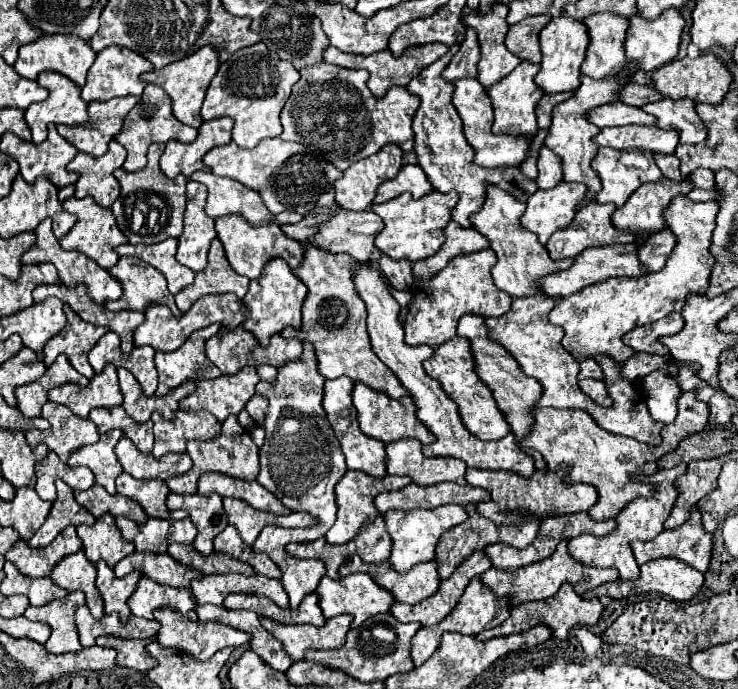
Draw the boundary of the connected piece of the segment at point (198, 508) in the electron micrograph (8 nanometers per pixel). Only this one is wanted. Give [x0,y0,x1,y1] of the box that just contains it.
[167,494,229,556]

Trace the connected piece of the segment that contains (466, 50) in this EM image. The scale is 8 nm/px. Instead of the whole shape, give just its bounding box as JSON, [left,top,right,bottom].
[443,26,479,82]

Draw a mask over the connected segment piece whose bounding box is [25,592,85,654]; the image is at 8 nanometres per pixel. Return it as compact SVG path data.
M71 592L63 600L49 602L41 608L29 606L25 610L25 618L41 620L51 626L51 636L45 642L47 652L63 654L63 652L81 652L77 628L75 628L75 608L85 604L83 592Z

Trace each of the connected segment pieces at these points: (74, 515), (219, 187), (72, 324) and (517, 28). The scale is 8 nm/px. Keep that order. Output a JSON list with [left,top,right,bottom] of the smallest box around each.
[[29,480,95,548],[191,170,277,226],[43,308,107,378],[505,16,551,64]]

